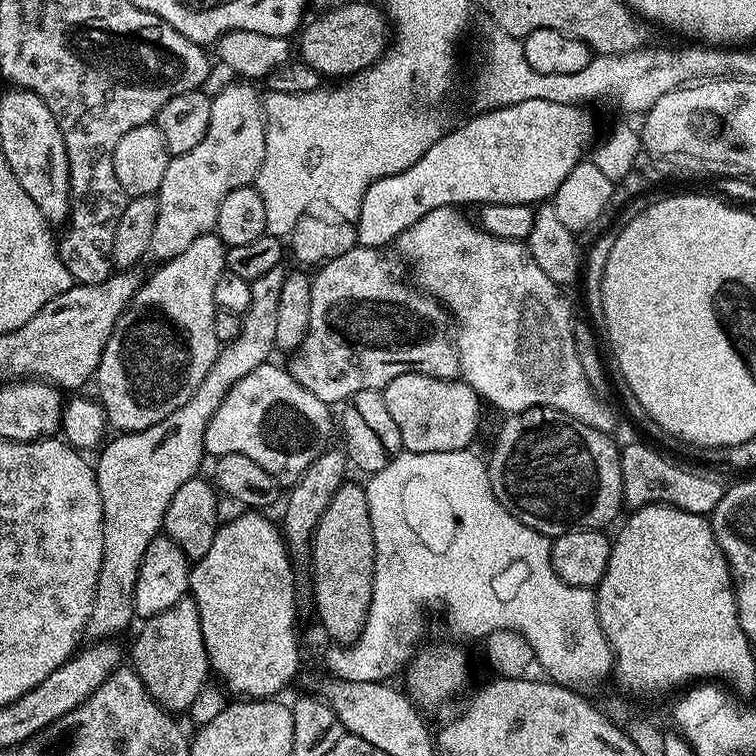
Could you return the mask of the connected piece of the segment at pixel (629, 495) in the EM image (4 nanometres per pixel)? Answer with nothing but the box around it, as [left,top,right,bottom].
[620,444,726,517]

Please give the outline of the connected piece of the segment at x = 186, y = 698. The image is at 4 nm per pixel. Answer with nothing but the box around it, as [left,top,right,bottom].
[130,598,210,714]

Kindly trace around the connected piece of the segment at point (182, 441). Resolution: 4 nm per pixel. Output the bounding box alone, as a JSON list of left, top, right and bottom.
[86,328,274,638]

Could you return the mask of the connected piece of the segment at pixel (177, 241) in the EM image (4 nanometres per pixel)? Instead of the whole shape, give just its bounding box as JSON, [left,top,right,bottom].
[151,83,266,261]

